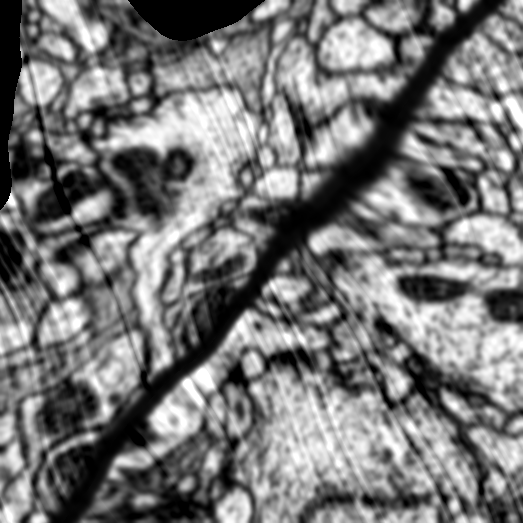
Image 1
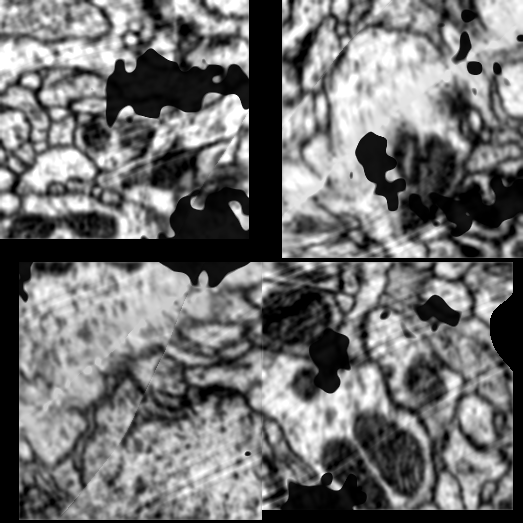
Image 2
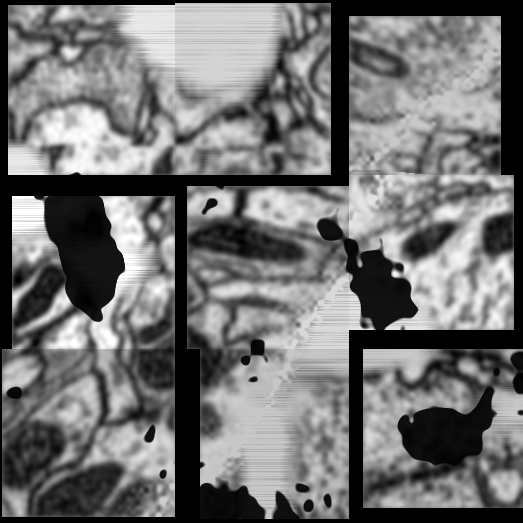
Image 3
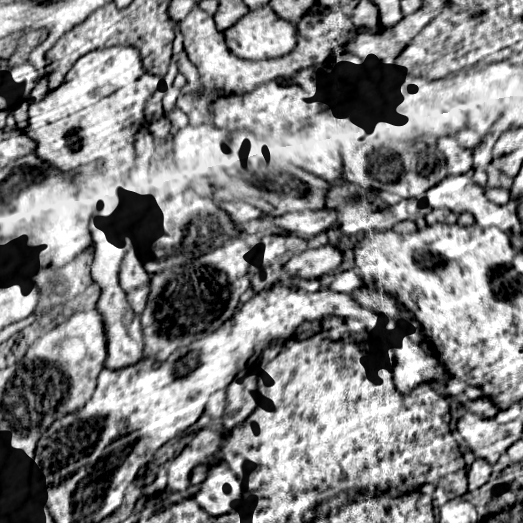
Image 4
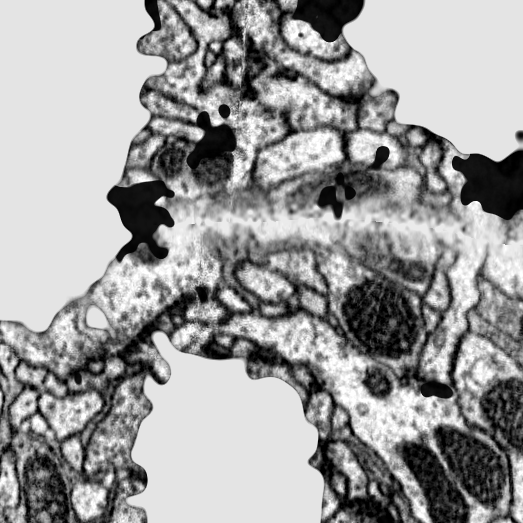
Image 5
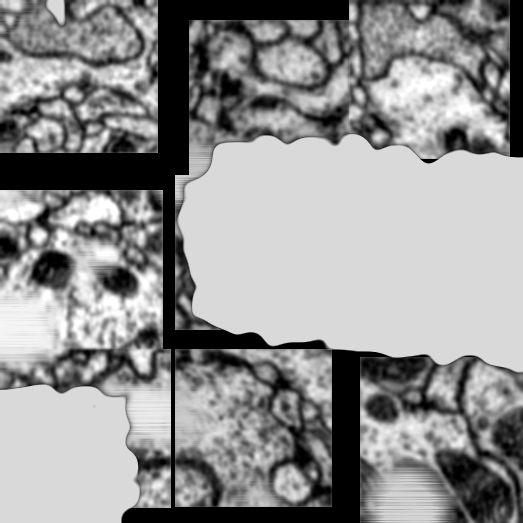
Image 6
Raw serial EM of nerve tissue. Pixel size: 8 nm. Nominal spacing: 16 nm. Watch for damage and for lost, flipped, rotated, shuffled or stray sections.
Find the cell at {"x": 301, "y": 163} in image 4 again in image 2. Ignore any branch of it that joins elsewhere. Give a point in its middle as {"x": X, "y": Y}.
{"x": 233, "y": 113}

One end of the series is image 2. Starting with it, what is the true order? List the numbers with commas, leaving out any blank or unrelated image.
2, 1, 6, 3, 5, 4

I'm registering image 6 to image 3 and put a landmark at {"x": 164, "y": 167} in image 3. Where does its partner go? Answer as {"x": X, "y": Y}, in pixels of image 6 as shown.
{"x": 372, "y": 106}

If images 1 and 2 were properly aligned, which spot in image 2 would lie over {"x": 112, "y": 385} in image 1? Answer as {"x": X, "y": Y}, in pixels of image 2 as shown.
{"x": 395, "y": 356}

